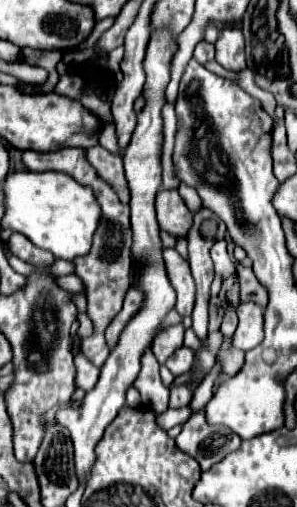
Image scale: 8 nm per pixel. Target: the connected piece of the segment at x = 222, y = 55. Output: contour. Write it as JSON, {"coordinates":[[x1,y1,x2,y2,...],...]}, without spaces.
{"coordinates":[[226,26,220,32,216,42,216,62,222,64,226,70,242,70,246,68,244,60,244,36,240,34,238,26]]}

